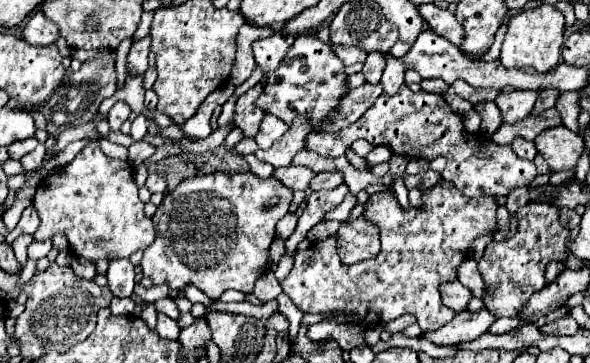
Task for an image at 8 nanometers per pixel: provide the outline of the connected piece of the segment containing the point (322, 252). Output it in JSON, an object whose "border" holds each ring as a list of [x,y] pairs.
{"border":[[[440,181],[434,189],[426,191],[422,195],[422,201],[424,201],[422,209],[410,207],[408,211],[404,211],[392,193],[372,195],[370,201],[366,203],[364,217],[368,217],[372,223],[376,223],[380,227],[382,251],[378,253],[378,257],[360,261],[356,265],[344,265],[344,263],[340,263],[340,257],[336,255],[336,237],[328,237],[324,241],[312,243],[310,249],[298,251],[294,255],[294,267],[288,275],[288,281],[284,279],[280,283],[282,291],[304,313],[336,311],[336,313],[340,313],[338,317],[334,317],[338,323],[362,323],[364,329],[368,329],[372,325],[380,325],[382,321],[388,323],[388,321],[400,317],[402,313],[414,315],[424,333],[444,327],[448,321],[454,319],[456,313],[452,309],[444,307],[444,303],[440,301],[438,285],[442,281],[456,281],[458,265],[464,261],[466,251],[470,249],[470,245],[476,237],[498,231],[498,221],[496,221],[498,203],[496,203],[496,199],[484,199],[484,197],[470,199],[470,197],[462,195],[448,181]]]}

